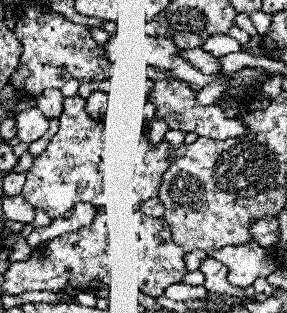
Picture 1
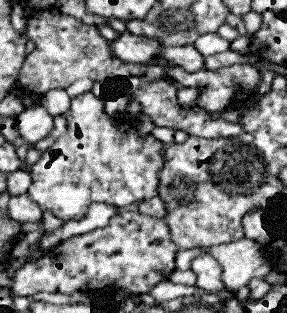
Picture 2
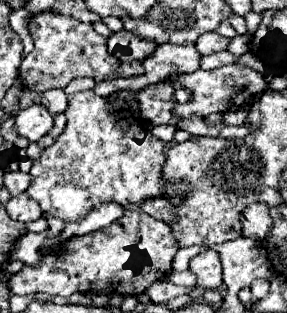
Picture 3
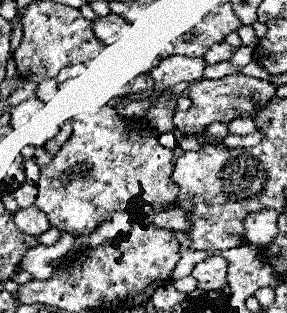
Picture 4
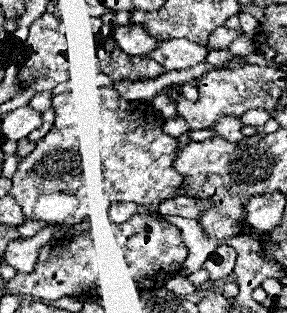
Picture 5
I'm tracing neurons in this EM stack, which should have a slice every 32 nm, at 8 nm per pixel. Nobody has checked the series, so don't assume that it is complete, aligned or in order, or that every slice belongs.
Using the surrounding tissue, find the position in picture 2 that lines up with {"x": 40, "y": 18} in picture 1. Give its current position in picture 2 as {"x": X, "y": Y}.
{"x": 50, "y": 19}

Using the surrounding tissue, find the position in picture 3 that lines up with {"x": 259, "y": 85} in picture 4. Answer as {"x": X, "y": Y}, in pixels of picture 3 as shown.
{"x": 253, "y": 77}

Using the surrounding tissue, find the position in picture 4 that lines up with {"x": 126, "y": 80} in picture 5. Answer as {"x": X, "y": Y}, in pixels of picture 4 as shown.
{"x": 123, "y": 98}

